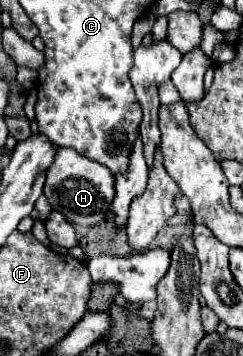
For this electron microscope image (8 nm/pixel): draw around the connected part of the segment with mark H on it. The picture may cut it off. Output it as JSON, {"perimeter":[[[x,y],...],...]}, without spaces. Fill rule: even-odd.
{"perimeter":[[[59,149],[55,155],[53,165],[49,167],[49,175],[43,189],[45,197],[49,199],[49,205],[63,213],[65,219],[73,225],[95,225],[99,223],[111,207],[115,189],[113,189],[113,175],[107,171],[107,167],[79,155],[71,149]]]}

